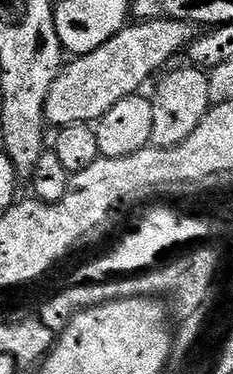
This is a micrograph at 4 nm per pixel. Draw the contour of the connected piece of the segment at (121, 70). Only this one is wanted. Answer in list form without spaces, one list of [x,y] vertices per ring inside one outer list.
[[[161,17],[155,21],[144,21],[141,23],[127,24],[112,39],[108,39],[108,43],[104,43],[100,47],[96,47],[96,51],[92,51],[83,57],[74,57],[70,62],[63,64],[57,79],[52,83],[52,87],[46,96],[44,103],[44,111],[42,116],[47,126],[61,127],[63,125],[84,125],[87,123],[96,123],[108,111],[112,111],[112,107],[116,107],[116,103],[120,103],[120,99],[125,97],[133,97],[139,92],[138,89],[157,69],[165,70],[170,64],[169,61],[180,54],[194,41],[196,37],[196,29],[189,21],[177,21],[171,17]]]

